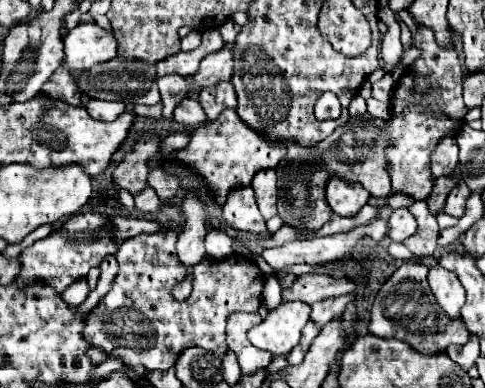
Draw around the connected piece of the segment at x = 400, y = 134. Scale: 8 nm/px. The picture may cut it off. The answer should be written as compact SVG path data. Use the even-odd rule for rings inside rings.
M418 25L418 33L412 35L410 43L416 49L422 49L422 55L412 63L412 67L394 87L390 99L392 117L386 121L386 131L390 135L386 159L392 193L408 195L414 201L424 201L434 187L434 175L430 173L430 155L442 139L458 135L468 109L462 101L464 71L460 67L456 49L438 45L434 31L424 25Z

